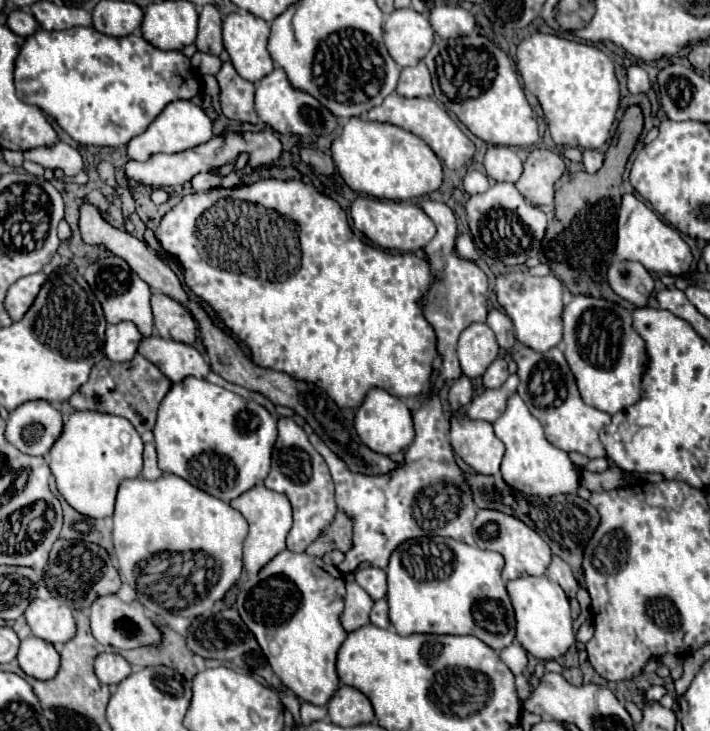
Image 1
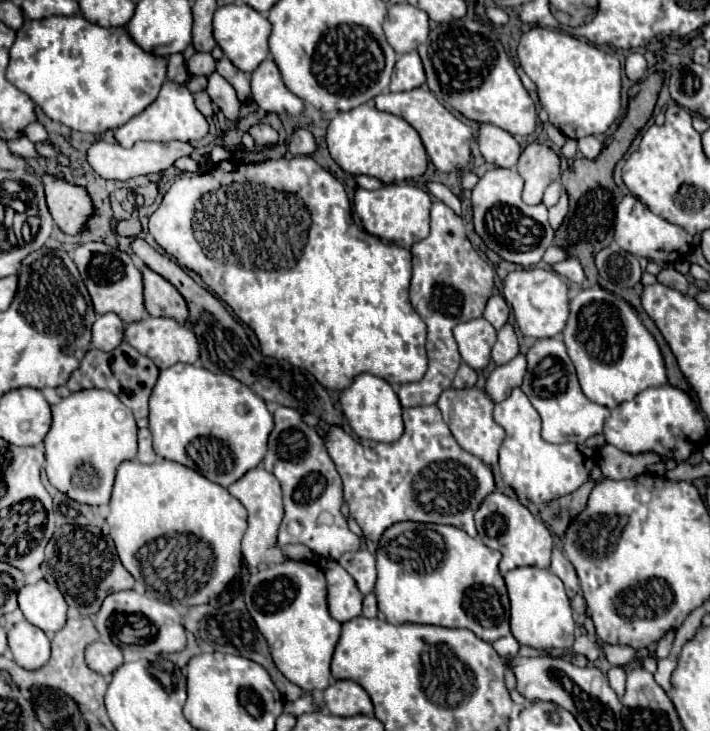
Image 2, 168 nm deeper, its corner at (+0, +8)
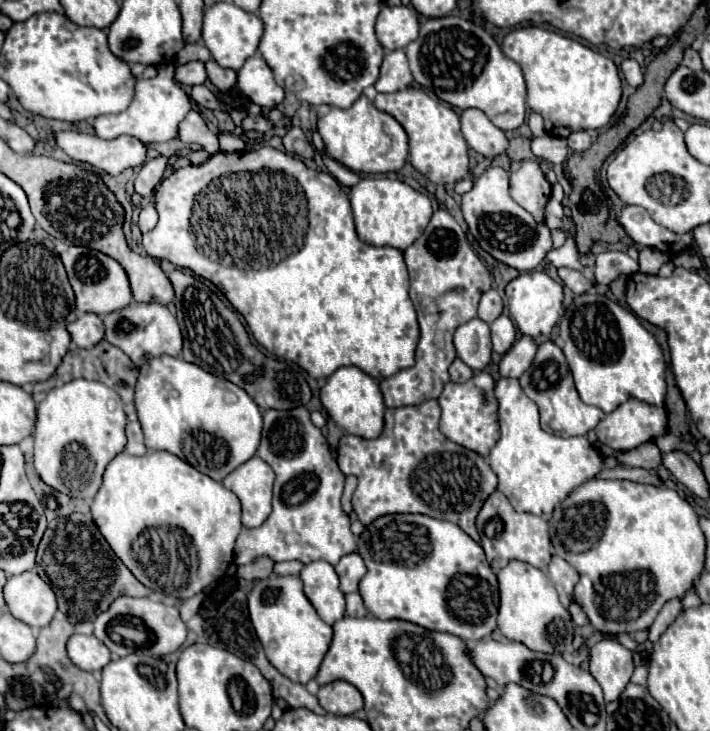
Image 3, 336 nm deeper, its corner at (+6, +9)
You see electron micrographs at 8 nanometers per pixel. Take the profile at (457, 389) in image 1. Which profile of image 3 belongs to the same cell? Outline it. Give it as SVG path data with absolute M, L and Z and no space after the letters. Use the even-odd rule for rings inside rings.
M456 359L456 361L450 365L450 381L454 381L454 383L464 383L464 381L468 381L472 375L474 375L474 371L472 371L462 359Z

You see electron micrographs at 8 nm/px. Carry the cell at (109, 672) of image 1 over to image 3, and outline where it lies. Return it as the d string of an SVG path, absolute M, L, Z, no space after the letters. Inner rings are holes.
M72 635L68 639L68 657L82 671L100 671L110 663L110 651L94 635Z

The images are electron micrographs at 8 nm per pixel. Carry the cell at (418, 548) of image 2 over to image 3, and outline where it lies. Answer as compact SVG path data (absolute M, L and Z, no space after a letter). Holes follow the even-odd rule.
M384 515L378 517L358 537L358 553L368 573L360 581L360 595L368 611L378 619L404 619L430 631L458 635L466 643L480 641L496 629L498 619L498 583L490 569L484 549L466 535L456 523L432 519L428 515Z

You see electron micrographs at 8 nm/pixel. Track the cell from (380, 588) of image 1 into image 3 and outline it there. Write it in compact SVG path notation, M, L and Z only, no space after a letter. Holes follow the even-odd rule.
M350 553L344 555L338 563L336 563L336 573L340 577L340 589L344 593L352 593L358 591L358 585L362 581L362 577L366 575L366 565L362 561L362 557L358 553Z

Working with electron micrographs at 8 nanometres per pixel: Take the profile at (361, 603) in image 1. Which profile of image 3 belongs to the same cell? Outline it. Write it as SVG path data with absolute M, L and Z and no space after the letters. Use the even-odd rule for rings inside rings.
M312 561L302 571L304 593L328 625L346 615L346 597L340 591L340 579L328 561Z

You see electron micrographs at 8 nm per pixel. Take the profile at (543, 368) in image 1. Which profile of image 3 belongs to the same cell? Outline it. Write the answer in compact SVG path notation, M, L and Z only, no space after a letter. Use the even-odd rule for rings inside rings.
M546 341L546 343L538 345L536 357L534 357L530 369L520 377L520 387L538 405L540 425L544 431L560 433L560 435L586 435L604 417L604 413L598 407L586 405L578 397L566 357L554 341Z

